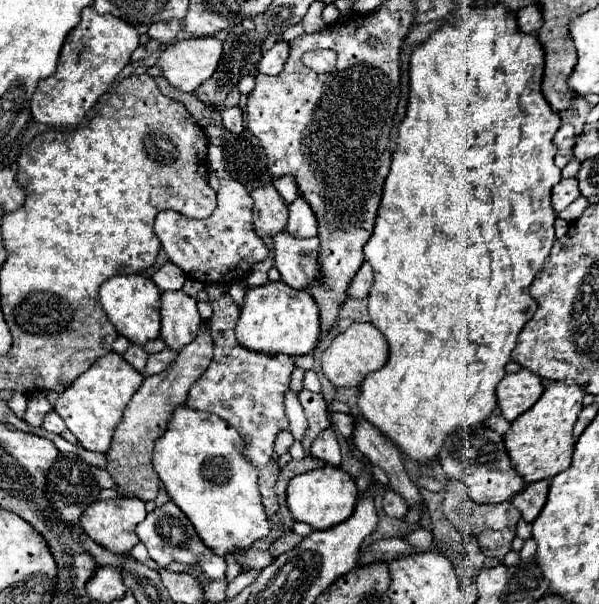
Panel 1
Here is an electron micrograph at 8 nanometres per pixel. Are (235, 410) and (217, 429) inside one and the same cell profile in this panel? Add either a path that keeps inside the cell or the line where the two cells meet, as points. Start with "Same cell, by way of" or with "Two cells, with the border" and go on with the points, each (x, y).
Two cells, with the border (186, 405), (193, 410), (219, 416), (227, 424), (233, 426), (242, 438), (241, 454), (256, 468)

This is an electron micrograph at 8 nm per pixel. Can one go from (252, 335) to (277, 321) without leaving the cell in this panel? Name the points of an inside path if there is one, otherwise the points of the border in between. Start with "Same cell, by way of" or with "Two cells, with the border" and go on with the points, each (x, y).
Same cell, by way of (264, 329)

